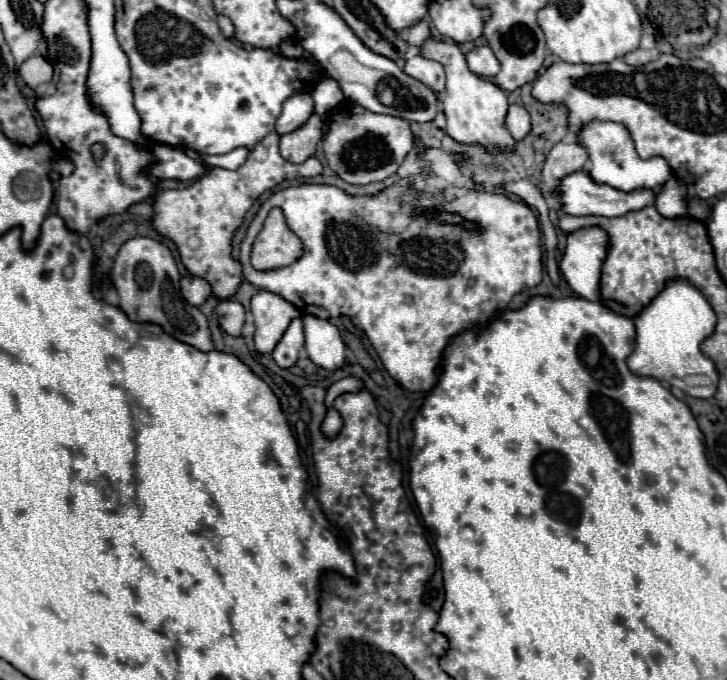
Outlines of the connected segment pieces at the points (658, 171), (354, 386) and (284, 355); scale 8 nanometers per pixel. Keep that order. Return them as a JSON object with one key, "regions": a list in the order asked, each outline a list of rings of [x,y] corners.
{"regions":[[[[590,122],[580,132],[578,142],[582,146],[586,146],[590,160],[592,160],[590,176],[600,184],[608,184],[608,186],[622,190],[622,192],[634,192],[634,190],[644,190],[644,188],[646,190],[658,190],[658,186],[662,186],[666,180],[672,178],[672,170],[664,158],[660,158],[660,156],[648,158],[648,160],[638,158],[634,144],[630,140],[630,134],[622,124]]],[[[346,376],[346,378],[338,380],[338,382],[334,382],[326,390],[326,406],[330,406],[334,402],[334,398],[338,398],[338,394],[342,394],[342,392],[356,392],[360,388],[362,388],[362,382],[358,378],[354,378],[354,376]]],[[[294,318],[276,344],[272,355],[281,355],[281,365],[287,368],[294,366],[300,355],[300,348],[304,347],[304,324],[302,318]]]]}

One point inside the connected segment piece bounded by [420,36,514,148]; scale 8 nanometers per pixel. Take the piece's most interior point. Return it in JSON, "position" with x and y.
{"position":[475,108]}

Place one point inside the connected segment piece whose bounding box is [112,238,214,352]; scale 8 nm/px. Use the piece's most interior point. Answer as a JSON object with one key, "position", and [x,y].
{"position":[145,276]}

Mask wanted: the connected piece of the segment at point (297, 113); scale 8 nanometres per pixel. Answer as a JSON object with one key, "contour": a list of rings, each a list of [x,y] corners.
{"contour":[[[302,92],[302,94],[294,94],[284,102],[282,114],[276,120],[276,134],[284,136],[290,134],[294,130],[298,130],[300,126],[304,126],[308,122],[308,118],[314,114],[314,102],[312,96]]]}

